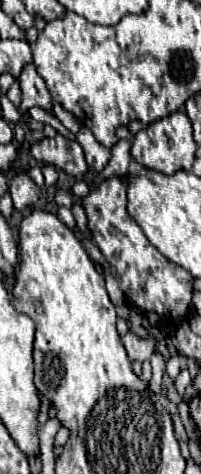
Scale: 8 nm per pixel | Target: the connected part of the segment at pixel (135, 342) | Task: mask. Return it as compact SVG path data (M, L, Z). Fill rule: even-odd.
M128 330L128 332L122 336L122 342L124 342L124 348L126 348L130 360L144 362L144 360L150 360L152 354L156 352L156 338L154 338L154 336L150 336L150 338L140 338L140 336L136 336L134 332Z

